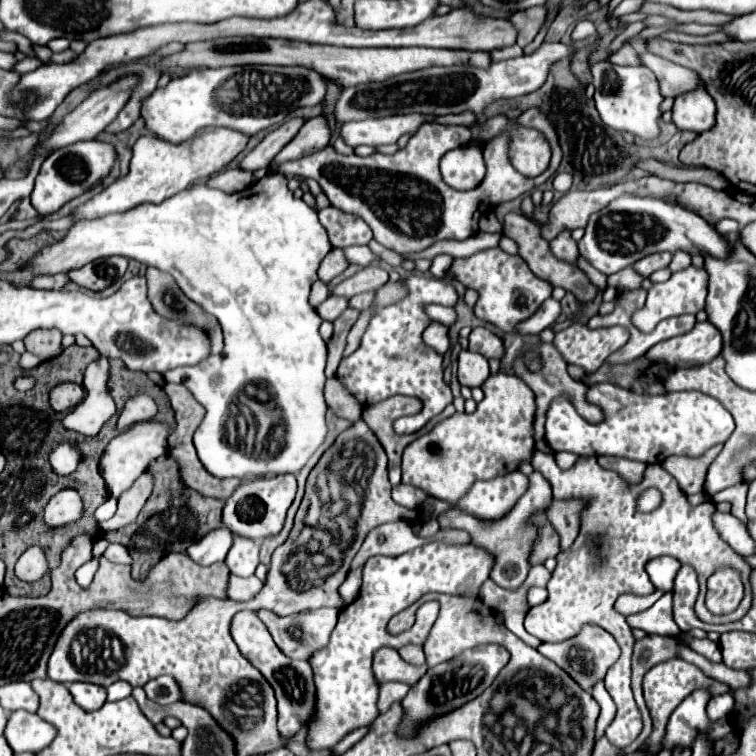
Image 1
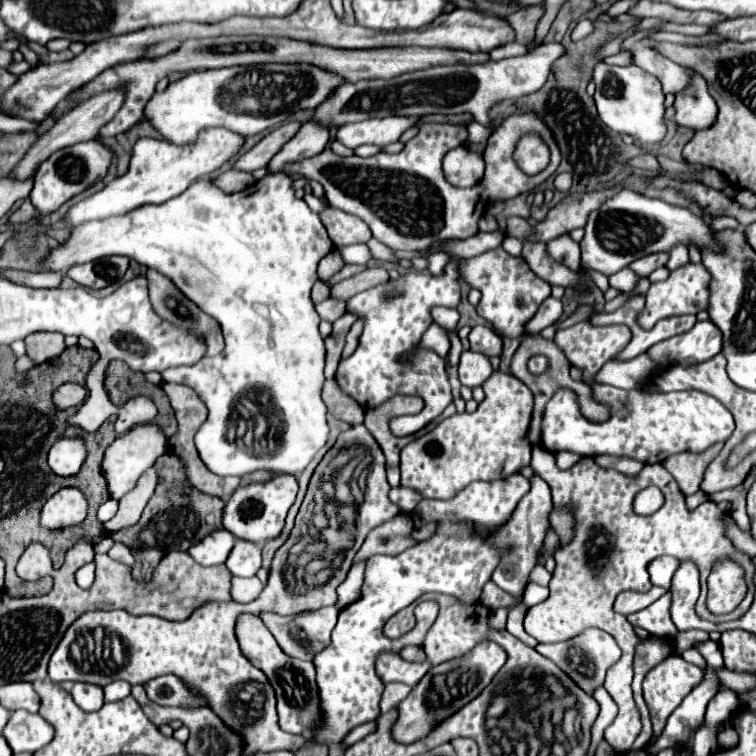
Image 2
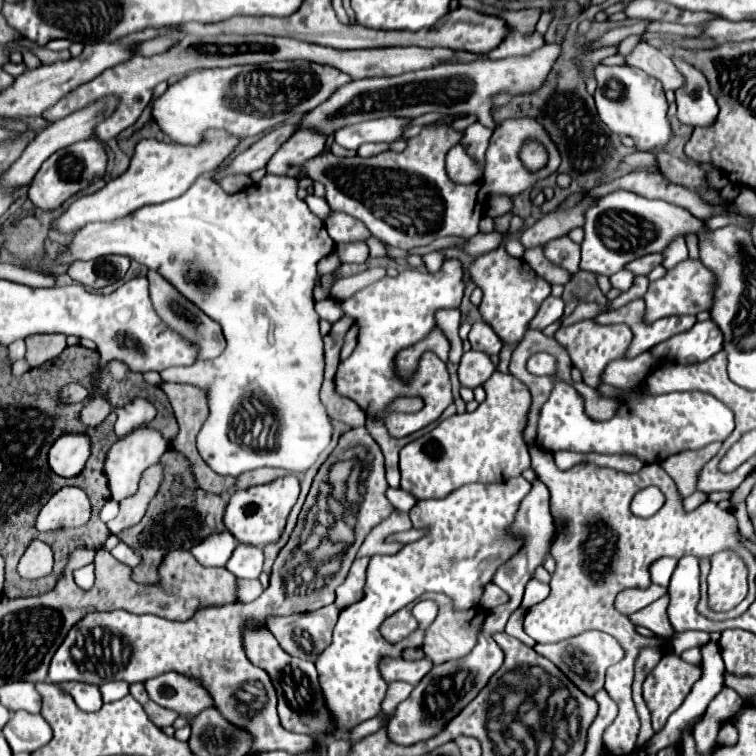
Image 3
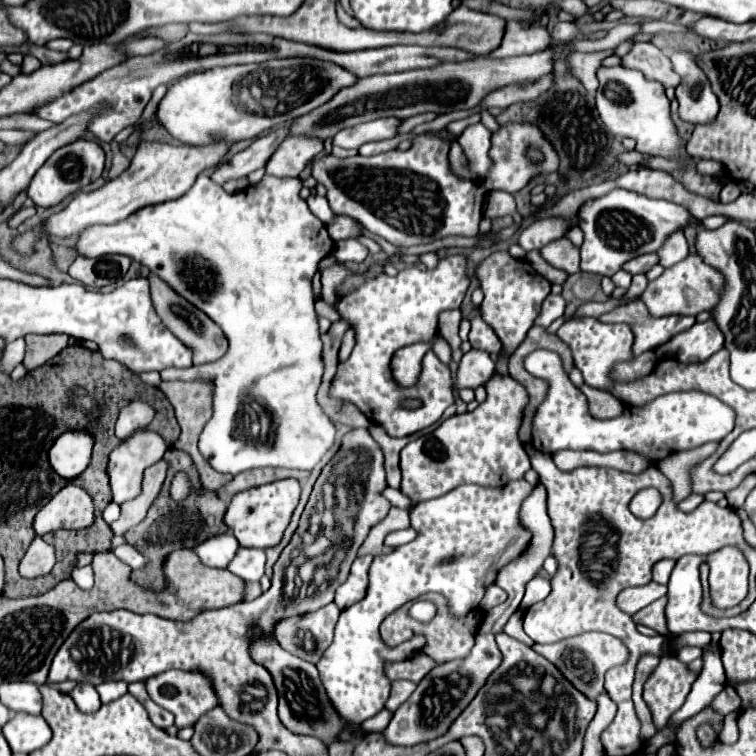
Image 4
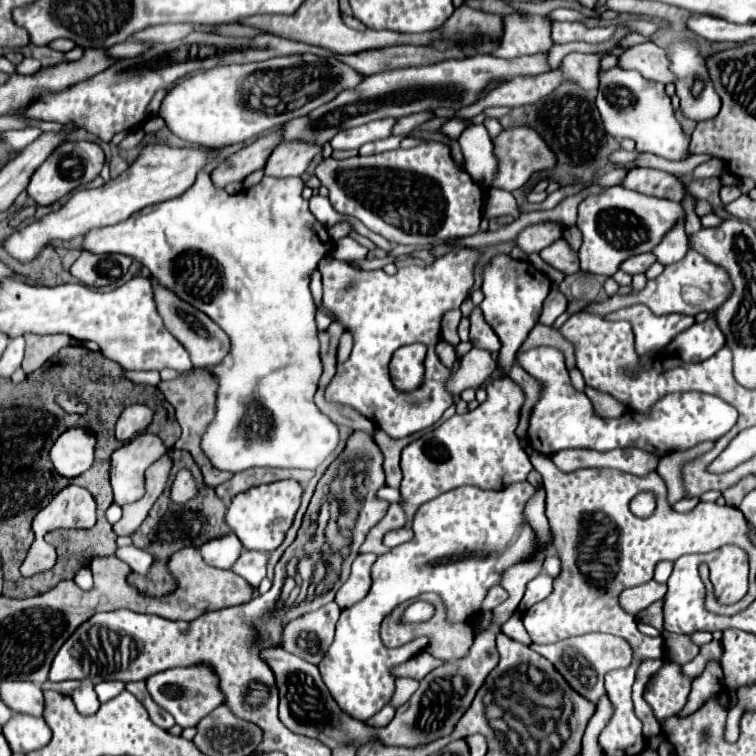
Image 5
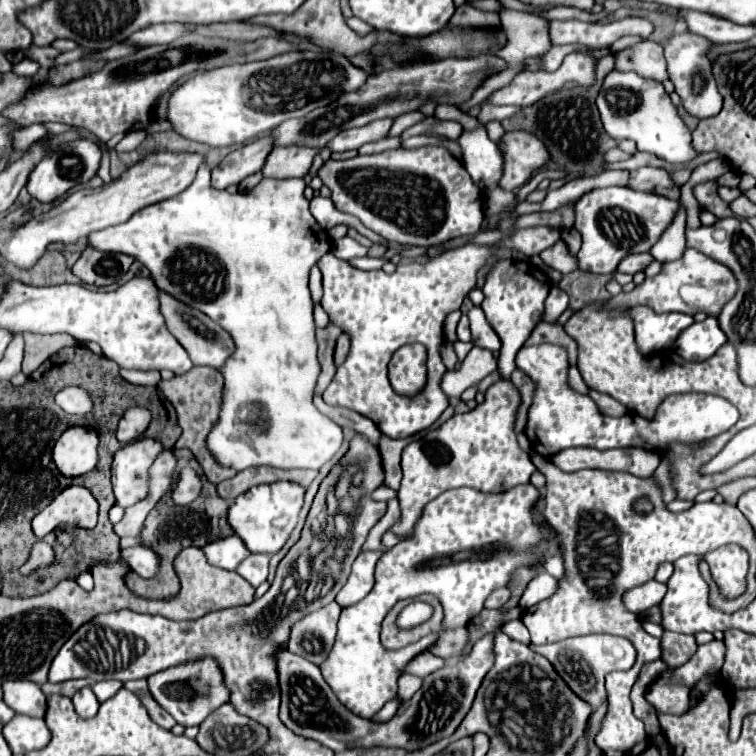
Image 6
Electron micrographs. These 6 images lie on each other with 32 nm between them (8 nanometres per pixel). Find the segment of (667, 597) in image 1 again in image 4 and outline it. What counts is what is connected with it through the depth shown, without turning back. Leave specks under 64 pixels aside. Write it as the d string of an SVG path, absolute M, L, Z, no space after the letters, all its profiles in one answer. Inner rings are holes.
M660 598L656 602L652 602L650 606L642 608L638 612L638 624L644 624L644 626L650 626L654 628L658 634L668 634L668 628L666 628L666 618L664 618L664 606L666 606L666 598Z

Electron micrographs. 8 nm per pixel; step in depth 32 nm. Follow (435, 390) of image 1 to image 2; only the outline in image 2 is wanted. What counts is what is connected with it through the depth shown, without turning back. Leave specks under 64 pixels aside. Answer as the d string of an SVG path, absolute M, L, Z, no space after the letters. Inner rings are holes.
M450 260L444 268L442 274L434 276L428 272L418 272L418 270L408 270L406 274L402 274L396 280L386 280L366 292L358 292L356 296L352 296L346 302L346 312L352 312L356 316L360 316L364 320L364 330L358 342L358 348L354 350L354 354L350 358L340 360L338 372L336 372L336 382L340 386L340 390L344 394L348 394L350 398L354 398L362 408L368 406L368 410L378 408L380 404L384 404L386 400L390 400L396 394L406 394L406 396L420 396L426 406L422 412L414 414L414 416L396 416L390 420L390 432L394 436L408 436L418 432L420 428L424 428L426 424L430 424L436 416L440 416L444 412L444 408L452 402L452 392L450 392L450 382L448 382L448 374L446 374L446 364L444 360L432 352L432 350L416 350L418 342L422 340L424 332L434 324L432 320L432 308L434 306L446 306L446 308L456 308L460 304L460 270L458 270L458 262ZM416 350L416 356L412 360L412 364L402 364L402 354Z

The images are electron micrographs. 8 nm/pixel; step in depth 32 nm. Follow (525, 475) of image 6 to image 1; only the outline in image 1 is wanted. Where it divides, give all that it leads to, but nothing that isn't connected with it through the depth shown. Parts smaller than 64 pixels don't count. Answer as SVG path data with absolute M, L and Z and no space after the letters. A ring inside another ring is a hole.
M498 372L490 376L484 386L484 400L478 404L474 414L454 414L440 424L434 426L432 432L416 438L408 448L404 448L402 455L402 484L412 484L422 488L432 498L444 500L458 500L476 480L492 480L498 474L510 474L520 468L522 462L528 462L534 450L532 440L532 420L534 420L534 392L518 380L518 376Z

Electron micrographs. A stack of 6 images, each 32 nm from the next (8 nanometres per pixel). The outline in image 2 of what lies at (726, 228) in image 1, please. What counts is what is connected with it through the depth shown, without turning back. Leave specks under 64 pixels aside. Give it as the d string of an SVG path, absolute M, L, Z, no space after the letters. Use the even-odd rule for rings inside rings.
M716 216L710 220L712 230L724 230L724 228L738 228L738 220L732 216Z

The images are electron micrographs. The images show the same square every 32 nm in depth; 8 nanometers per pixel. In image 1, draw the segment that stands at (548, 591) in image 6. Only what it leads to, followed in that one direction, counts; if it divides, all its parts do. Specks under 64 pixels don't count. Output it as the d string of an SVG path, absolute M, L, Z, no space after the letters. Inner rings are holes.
M532 586L532 588L528 590L528 606L536 606L536 604L542 604L546 598L548 598L548 590L546 590L546 588L538 588L538 586Z

